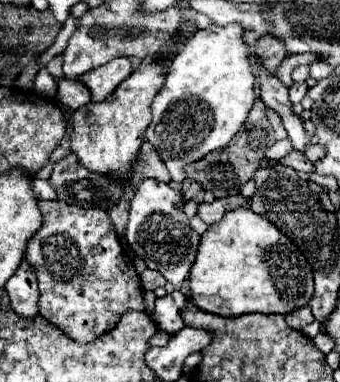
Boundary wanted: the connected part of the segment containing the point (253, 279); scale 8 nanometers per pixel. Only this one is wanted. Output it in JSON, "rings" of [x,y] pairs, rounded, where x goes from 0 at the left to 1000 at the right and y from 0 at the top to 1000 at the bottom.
{"rings":[[[729,545],[676,550],[659,576],[624,586],[606,613],[588,623],[588,649],[576,665],[576,686],[559,707],[559,775],[571,796],[641,827],[706,827],[706,822],[847,822],[871,806],[900,801],[924,770],[918,702],[871,649],[859,628],[847,628],[800,581],[771,571],[765,560],[735,555]]]}

